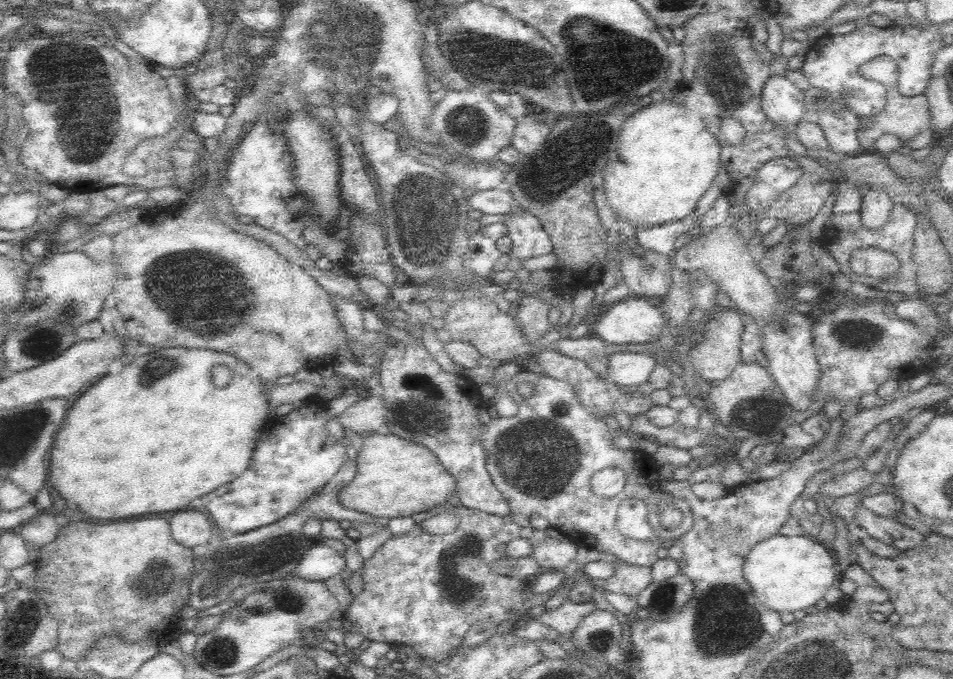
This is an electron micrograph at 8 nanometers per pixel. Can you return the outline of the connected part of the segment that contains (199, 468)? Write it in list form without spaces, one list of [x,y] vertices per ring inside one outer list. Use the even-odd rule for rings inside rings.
[[[160,348],[138,357],[132,357],[131,363],[123,366],[115,375],[107,373],[102,378],[85,387],[75,398],[76,402],[70,402],[72,406],[60,424],[52,449],[49,450],[47,463],[49,466],[50,482],[54,489],[60,492],[60,496],[68,502],[74,502],[84,514],[98,518],[98,520],[120,520],[120,518],[132,518],[132,516],[144,516],[144,514],[156,514],[156,512],[172,512],[182,510],[188,506],[194,498],[206,496],[210,490],[220,488],[226,482],[232,482],[238,478],[250,464],[250,458],[256,448],[256,440],[262,432],[262,424],[268,416],[268,398],[262,393],[260,375],[258,370],[250,368],[248,364],[239,358],[228,356],[224,352],[212,352],[204,348]]]

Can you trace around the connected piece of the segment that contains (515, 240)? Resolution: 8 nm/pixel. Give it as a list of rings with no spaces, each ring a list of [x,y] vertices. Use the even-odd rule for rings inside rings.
[[[514,208],[502,221],[505,225],[505,234],[511,238],[508,258],[524,261],[553,252],[553,242],[543,229],[540,219],[527,212],[514,212],[514,210],[521,209]]]

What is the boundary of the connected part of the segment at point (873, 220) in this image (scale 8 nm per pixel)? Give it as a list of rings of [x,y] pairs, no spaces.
[[[870,189],[863,195],[861,209],[859,210],[862,224],[872,230],[884,226],[894,203],[890,195],[883,192],[883,190]]]

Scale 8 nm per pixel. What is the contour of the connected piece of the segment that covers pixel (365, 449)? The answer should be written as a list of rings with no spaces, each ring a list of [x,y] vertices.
[[[394,434],[366,436],[358,454],[354,480],[339,493],[344,508],[364,512],[374,518],[412,517],[434,506],[444,505],[456,491],[456,482],[428,448],[412,444]]]

